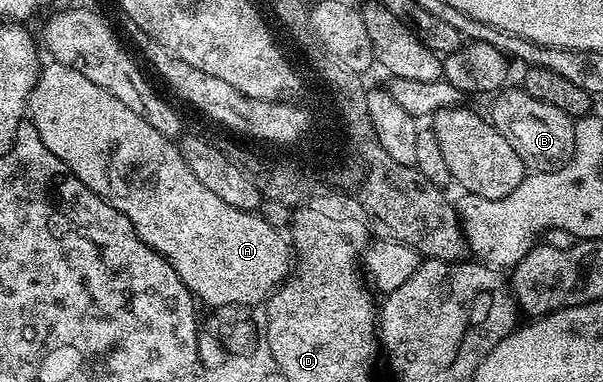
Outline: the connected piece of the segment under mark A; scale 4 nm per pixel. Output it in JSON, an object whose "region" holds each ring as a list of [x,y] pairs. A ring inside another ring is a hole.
{"region":[[[60,62],[49,63],[53,64],[46,63],[40,69],[27,109],[28,119],[32,120],[35,130],[39,130],[39,138],[43,138],[43,146],[63,161],[83,186],[102,196],[133,223],[141,241],[173,267],[194,301],[201,303],[202,300],[210,310],[232,304],[254,306],[289,279],[295,268],[295,248],[282,229],[271,226],[271,222],[257,212],[227,206],[223,198],[207,190],[207,186],[191,174],[180,147],[170,137],[159,134],[159,130],[143,122],[135,110],[123,106],[115,94],[107,94],[103,86],[95,86],[95,82],[79,74],[79,70]]]}

